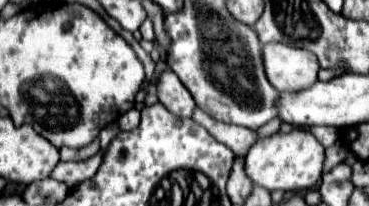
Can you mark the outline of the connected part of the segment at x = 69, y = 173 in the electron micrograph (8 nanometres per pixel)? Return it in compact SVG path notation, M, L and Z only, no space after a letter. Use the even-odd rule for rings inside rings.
M99 151L97 155L93 155L93 157L85 159L85 161L61 161L61 163L53 169L51 177L63 179L69 187L75 187L77 183L93 177L93 175L97 173L101 161L103 161L103 151Z

